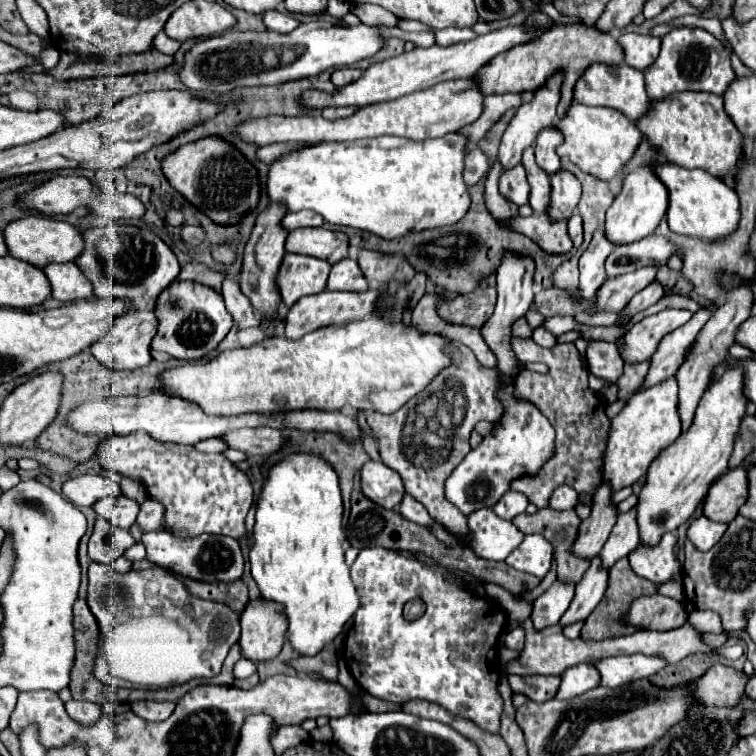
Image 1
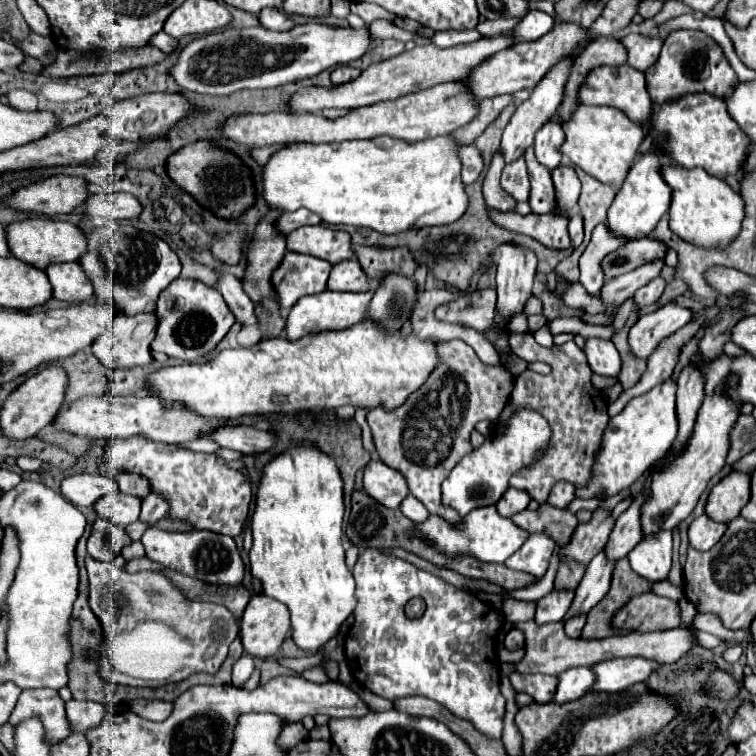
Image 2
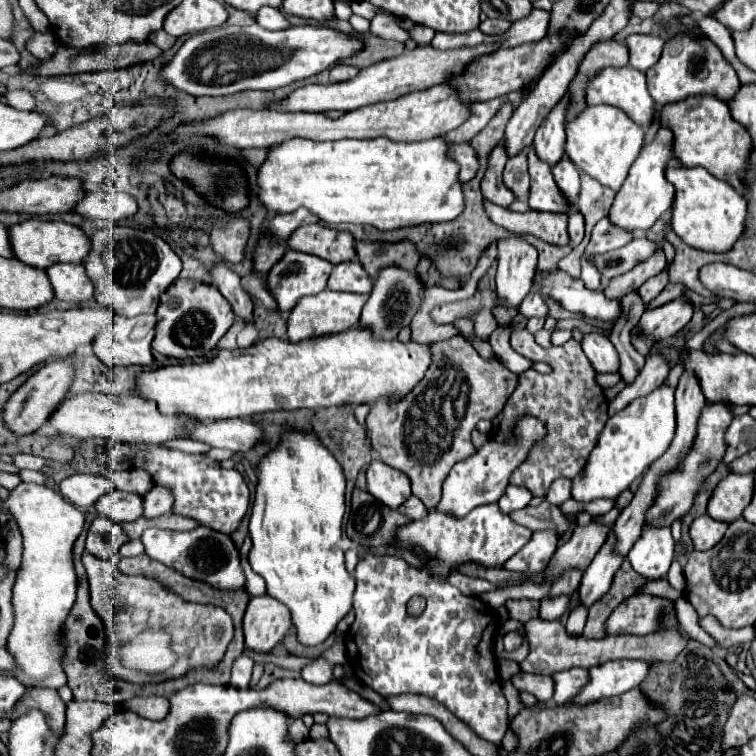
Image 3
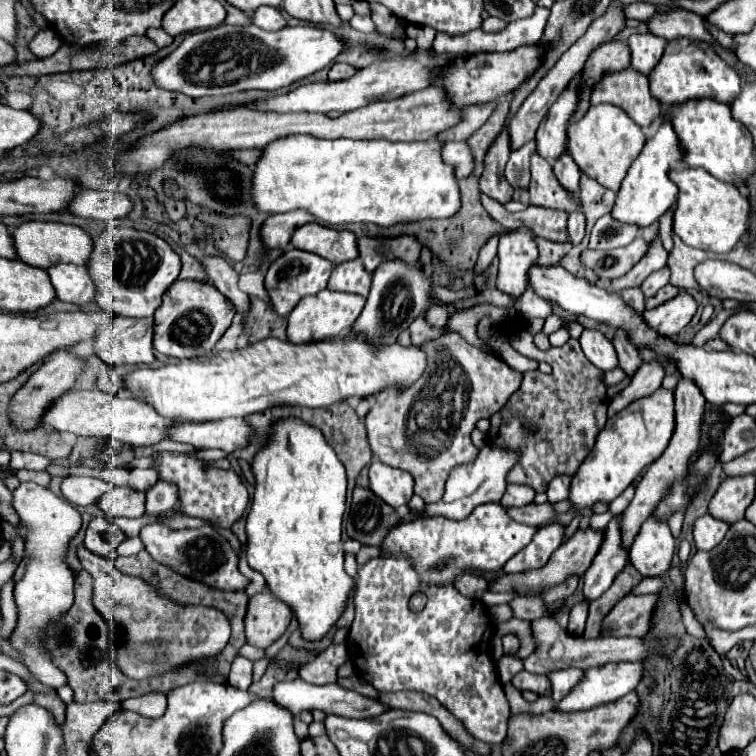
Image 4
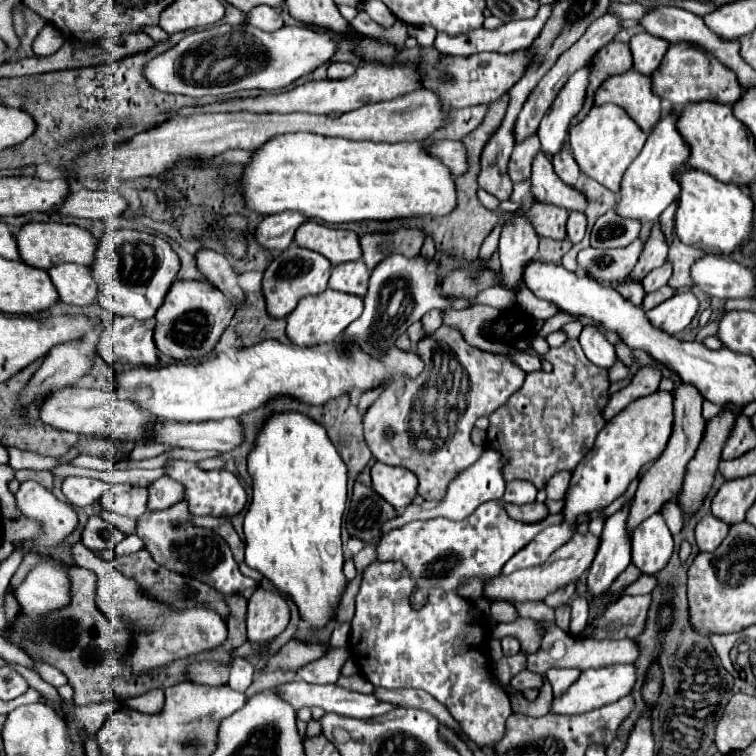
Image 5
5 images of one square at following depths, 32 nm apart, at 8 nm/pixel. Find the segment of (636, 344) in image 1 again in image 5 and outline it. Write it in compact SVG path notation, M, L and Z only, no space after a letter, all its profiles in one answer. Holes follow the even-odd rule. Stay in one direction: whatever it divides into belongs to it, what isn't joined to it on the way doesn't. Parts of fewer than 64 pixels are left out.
M686 290L686 292L678 292L676 296L656 306L654 310L648 310L646 318L650 320L652 326L674 336L692 322L696 312L698 312L698 300L692 292Z

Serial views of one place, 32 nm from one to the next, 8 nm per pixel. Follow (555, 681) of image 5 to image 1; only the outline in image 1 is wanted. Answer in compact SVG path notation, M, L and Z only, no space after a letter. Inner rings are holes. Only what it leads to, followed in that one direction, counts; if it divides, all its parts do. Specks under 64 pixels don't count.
M576 664L562 672L562 684L556 694L558 700L568 700L572 696L580 696L600 684L600 672L594 664Z

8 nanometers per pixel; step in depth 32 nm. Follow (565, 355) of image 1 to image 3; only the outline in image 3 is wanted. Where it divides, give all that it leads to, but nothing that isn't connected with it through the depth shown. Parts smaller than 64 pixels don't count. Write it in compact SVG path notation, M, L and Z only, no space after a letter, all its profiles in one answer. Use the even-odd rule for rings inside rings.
M516 330L510 336L510 346L528 360L544 360L552 366L552 372L540 374L536 370L526 370L518 376L516 390L508 398L500 416L496 416L496 420L492 422L490 438L496 436L496 440L502 440L504 436L508 436L506 432L512 432L512 420L524 412L532 412L548 424L548 436L544 438L544 444L540 444L540 448L534 448L532 456L528 456L528 460L510 476L510 484L528 488L532 496L546 496L550 484L556 478L574 480L584 476L590 452L594 450L598 436L606 426L608 404L604 390L594 380L596 372L588 364L588 358L584 356L582 346L576 340L568 340L564 346L542 348L534 342L534 336L528 330Z

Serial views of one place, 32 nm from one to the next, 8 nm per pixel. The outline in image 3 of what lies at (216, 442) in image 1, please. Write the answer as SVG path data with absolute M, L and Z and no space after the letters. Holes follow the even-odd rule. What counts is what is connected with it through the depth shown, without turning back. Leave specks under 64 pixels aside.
M171 440L161 444L165 448L180 450L188 453L206 453L212 449L209 445L191 440Z

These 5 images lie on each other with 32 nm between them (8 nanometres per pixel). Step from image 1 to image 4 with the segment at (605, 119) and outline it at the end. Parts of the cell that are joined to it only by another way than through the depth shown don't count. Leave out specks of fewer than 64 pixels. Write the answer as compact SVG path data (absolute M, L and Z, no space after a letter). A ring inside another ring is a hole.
M610 104L590 106L588 112L574 124L568 126L568 152L572 154L578 168L604 184L606 188L618 192L630 164L640 154L646 138L642 128L622 110Z

